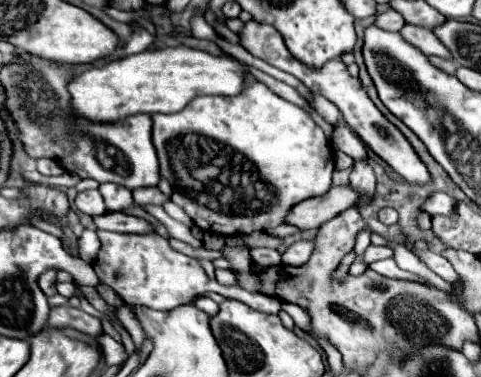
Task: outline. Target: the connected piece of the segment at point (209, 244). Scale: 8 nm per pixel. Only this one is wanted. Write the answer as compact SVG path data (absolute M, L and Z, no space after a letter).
M205 232L203 239L203 246L208 250L220 250L225 244L225 236L212 232Z

